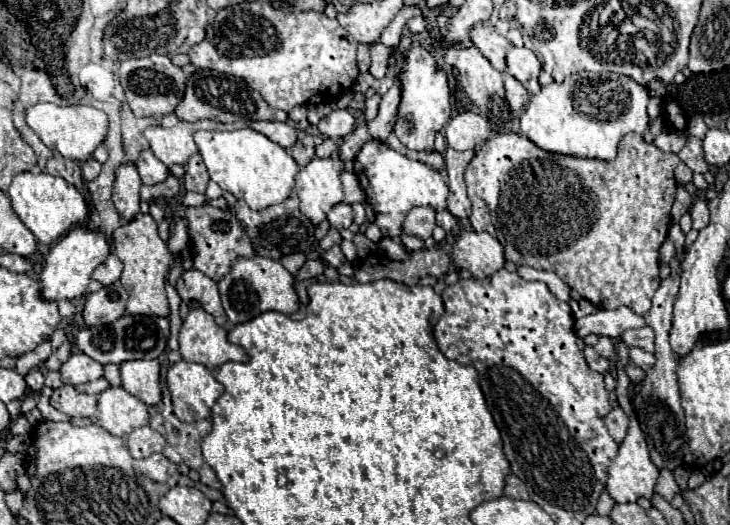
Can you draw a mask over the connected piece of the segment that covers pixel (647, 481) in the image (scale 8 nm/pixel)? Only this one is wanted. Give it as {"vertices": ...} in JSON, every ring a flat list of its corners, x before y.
{"vertices":[[630,417,630,429,626,439,622,441,618,455,614,457,610,469,608,469,608,481,606,481,606,493,616,501,616,503,634,503,638,497,652,497,654,485,658,479,658,469,652,463,648,455,648,447,644,441,644,435,638,427,636,417]]}

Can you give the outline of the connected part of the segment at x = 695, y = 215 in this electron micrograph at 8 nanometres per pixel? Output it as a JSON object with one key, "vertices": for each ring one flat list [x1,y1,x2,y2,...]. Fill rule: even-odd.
{"vertices":[[698,199,692,209,690,209,690,215,692,215,692,227,694,229,704,229,708,225,708,203,704,199]]}

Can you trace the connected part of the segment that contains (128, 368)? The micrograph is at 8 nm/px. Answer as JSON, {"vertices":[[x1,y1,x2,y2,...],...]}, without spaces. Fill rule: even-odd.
{"vertices":[[124,361,120,365,122,387,134,397,142,399,146,405,158,405,162,399,160,391,160,363,150,361]]}

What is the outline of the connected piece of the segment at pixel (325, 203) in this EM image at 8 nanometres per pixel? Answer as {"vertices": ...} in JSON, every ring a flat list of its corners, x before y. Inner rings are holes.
{"vertices":[[332,155,328,159,318,159,314,157,308,165,300,167,298,175,296,175,296,195,300,199,300,209,302,213,312,221,312,223,320,223,326,219,326,211,344,201,344,191,342,191,342,181,340,181,340,173,342,171,354,171,354,163,352,161,344,161,338,155]]}

